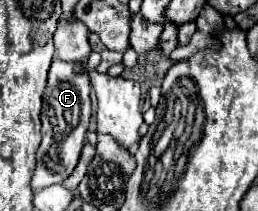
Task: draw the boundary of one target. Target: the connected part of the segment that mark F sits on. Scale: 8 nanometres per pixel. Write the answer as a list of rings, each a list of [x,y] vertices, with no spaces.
[[[54,58],[50,72],[48,72],[48,84],[44,90],[44,102],[42,102],[42,144],[36,154],[36,172],[32,178],[32,188],[48,188],[52,184],[64,182],[68,174],[72,174],[80,150],[86,140],[90,116],[92,116],[92,102],[90,102],[90,78],[88,72],[76,74],[72,70],[72,64]]]

